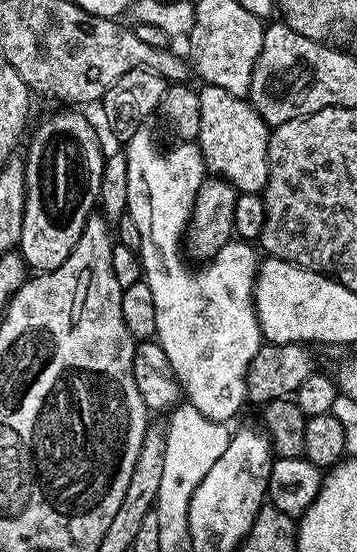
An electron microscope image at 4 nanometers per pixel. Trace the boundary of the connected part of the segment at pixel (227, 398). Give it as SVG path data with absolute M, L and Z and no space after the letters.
M138 129L134 135L126 138L125 152L129 163L127 212L133 223L137 223L137 231L141 231L138 255L143 263L146 283L153 291L153 307L157 307L155 337L165 355L169 355L169 363L186 400L197 407L201 415L227 423L230 417L238 415L243 404L248 404L249 363L253 363L253 355L257 355L259 346L264 344L255 310L255 277L259 274L261 257L252 242L232 239L210 261L198 266L199 274L191 273L192 266L185 260L181 246L187 231L187 221L193 211L197 187L201 187L205 176L203 153L195 143L176 144L172 153L155 153L155 141L149 129Z

